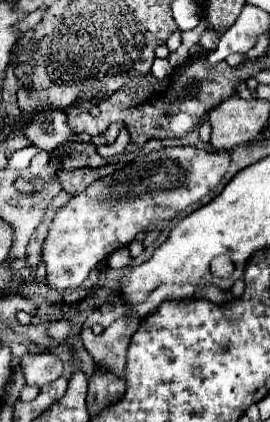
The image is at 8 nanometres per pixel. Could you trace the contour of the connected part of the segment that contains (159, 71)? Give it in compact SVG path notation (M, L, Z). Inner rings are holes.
M157 58L157 60L153 62L153 70L151 70L151 74L153 74L155 80L165 80L167 76L173 74L173 66L171 66L165 58Z

